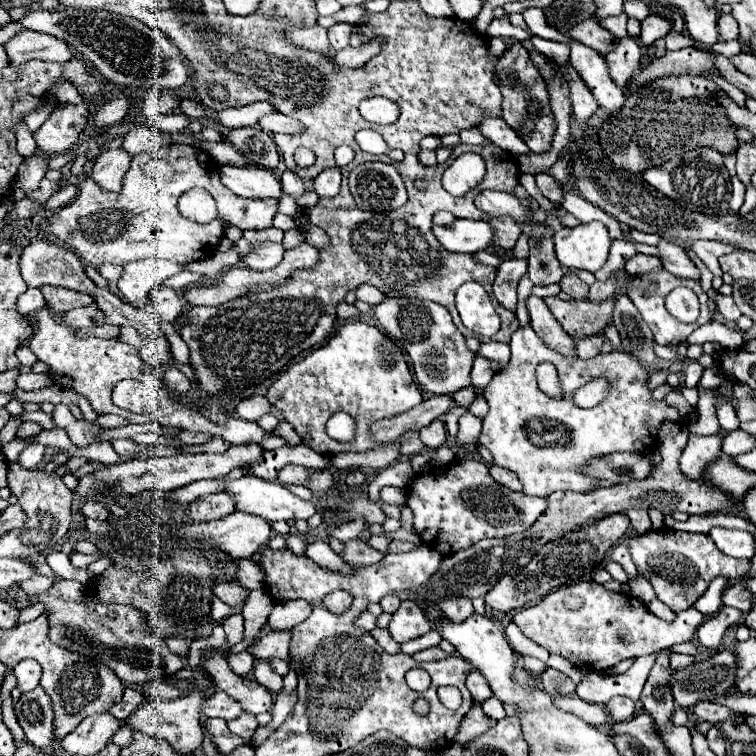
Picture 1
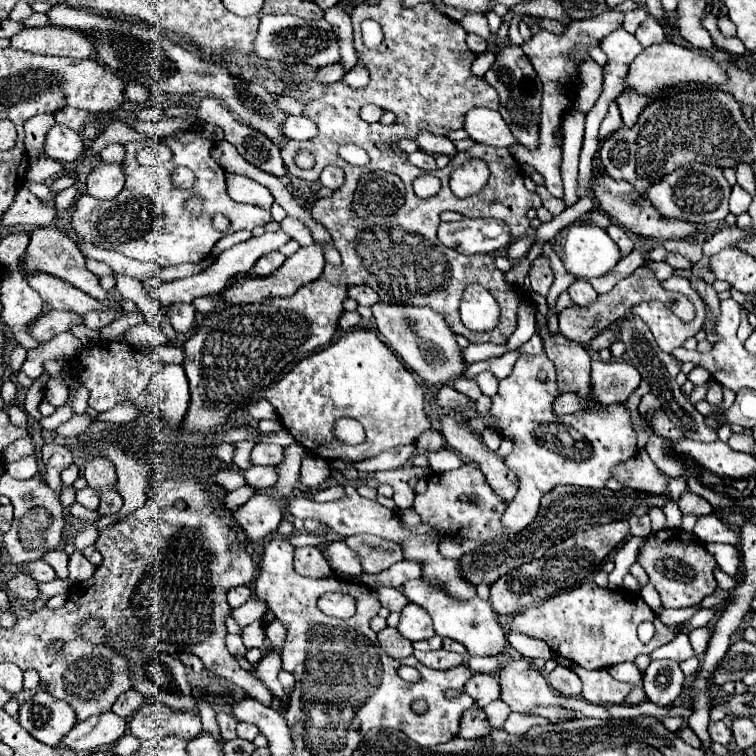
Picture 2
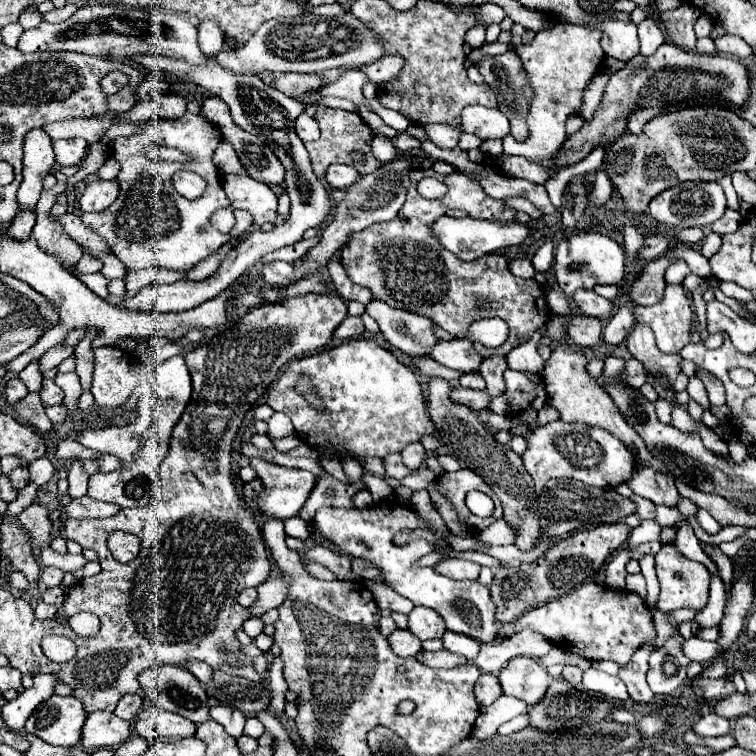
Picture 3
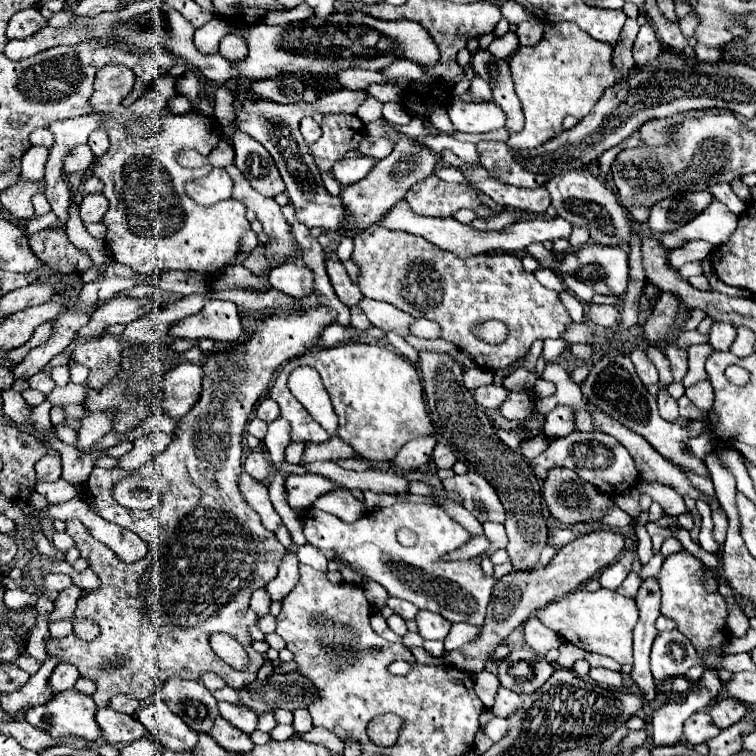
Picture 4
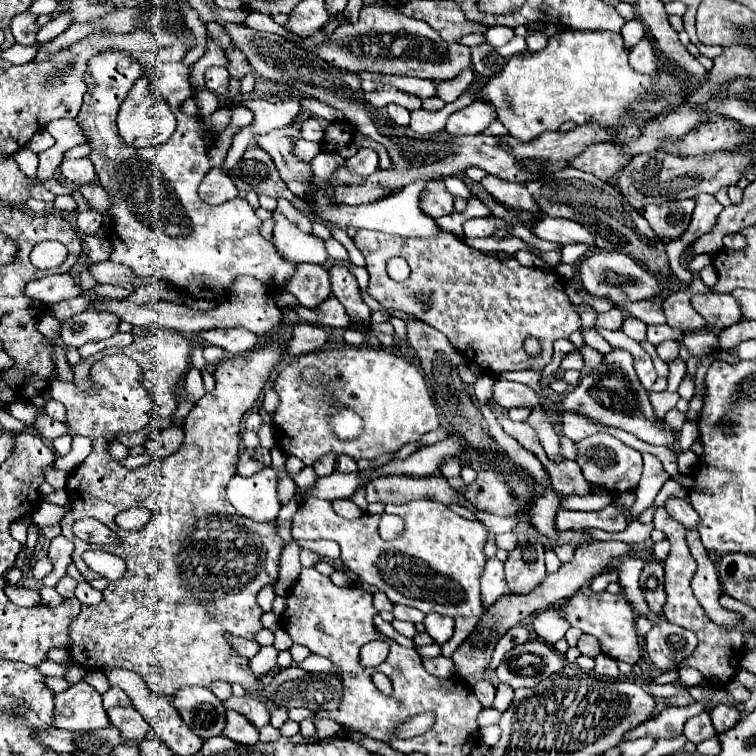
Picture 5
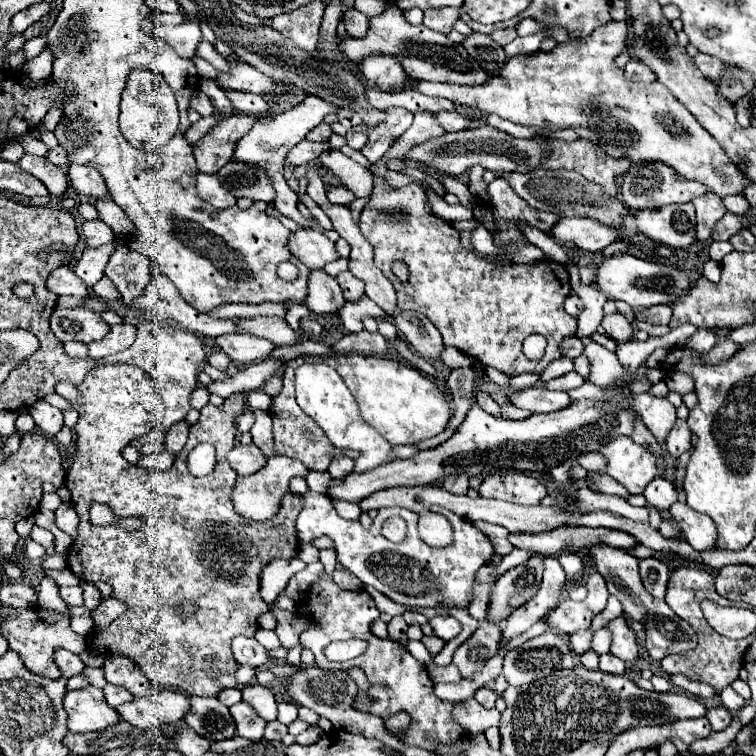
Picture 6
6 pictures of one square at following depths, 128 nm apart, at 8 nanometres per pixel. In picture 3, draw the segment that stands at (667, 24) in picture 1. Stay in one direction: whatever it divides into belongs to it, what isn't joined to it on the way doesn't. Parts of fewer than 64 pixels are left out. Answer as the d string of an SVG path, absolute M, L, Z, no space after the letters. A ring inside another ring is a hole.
M646 18L638 24L638 38L640 38L640 52L644 56L656 52L660 44L664 44L664 34L652 18Z

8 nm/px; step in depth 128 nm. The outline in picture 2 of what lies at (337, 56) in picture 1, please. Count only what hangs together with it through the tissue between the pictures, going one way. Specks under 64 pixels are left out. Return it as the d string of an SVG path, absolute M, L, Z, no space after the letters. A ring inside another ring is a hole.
M336 62L336 64L328 64L328 66L320 68L318 70L318 80L320 82L326 82L326 84L328 82L338 82L338 80L344 78L344 74L346 74L344 66L340 62Z

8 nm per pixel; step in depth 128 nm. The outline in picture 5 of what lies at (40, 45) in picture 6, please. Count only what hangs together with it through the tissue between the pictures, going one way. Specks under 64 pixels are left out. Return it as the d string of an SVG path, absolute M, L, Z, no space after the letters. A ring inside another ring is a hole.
M64 10L60 16L56 16L56 18L50 20L46 26L40 28L40 32L38 32L38 42L50 42L50 40L54 40L54 38L56 38L58 34L62 34L70 24L72 24L70 10Z

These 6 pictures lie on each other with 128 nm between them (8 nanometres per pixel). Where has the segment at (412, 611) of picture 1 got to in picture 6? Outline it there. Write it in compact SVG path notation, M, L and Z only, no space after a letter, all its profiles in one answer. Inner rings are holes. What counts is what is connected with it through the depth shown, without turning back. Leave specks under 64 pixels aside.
M436 616L436 618L430 618L428 624L432 626L434 634L446 642L452 640L454 636L458 636L458 632L460 632L460 622L452 616Z

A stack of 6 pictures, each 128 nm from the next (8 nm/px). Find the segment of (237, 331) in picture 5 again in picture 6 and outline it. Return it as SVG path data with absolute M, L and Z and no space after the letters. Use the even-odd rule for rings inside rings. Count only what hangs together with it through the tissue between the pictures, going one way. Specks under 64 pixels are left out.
M242 332L222 334L222 336L216 336L214 340L220 346L220 350L228 354L230 360L240 364L252 364L252 362L264 360L274 350L272 342L264 338L256 338L252 334L242 334Z

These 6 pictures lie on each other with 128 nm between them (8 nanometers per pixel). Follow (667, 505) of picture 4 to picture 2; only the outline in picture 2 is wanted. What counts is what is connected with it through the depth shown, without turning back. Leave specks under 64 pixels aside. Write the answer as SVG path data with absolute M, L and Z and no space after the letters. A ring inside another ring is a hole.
M638 450L636 456L624 460L612 468L612 476L626 488L664 494L668 488L668 478L656 468L646 450Z

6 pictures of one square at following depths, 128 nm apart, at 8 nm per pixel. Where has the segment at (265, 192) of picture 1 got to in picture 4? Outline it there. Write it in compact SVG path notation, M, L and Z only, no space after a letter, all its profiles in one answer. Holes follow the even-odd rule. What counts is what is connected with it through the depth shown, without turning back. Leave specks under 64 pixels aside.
M228 166L226 172L230 174L230 178L232 178L232 182L234 182L232 198L238 200L238 202L242 202L246 208L254 210L256 218L258 218L260 224L264 226L264 232L270 236L270 244L260 246L260 248L254 248L254 250L248 254L248 258L242 262L242 266L248 268L250 272L258 274L258 276L264 276L264 274L268 274L276 264L282 264L282 262L286 262L286 260L290 260L290 258L296 258L296 256L298 256L296 240L292 240L292 230L288 228L288 222L284 220L284 216L282 216L282 212L280 212L280 206L274 202L274 198L268 198L268 196L256 192L256 190L250 186L250 182L244 178L244 174L242 174L236 166Z

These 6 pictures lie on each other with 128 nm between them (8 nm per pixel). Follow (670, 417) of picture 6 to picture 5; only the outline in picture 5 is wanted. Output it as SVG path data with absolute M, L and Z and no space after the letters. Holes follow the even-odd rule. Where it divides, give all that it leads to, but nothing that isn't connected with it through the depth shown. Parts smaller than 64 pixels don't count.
M664 390L664 392L660 392L660 394L650 392L650 400L652 400L652 406L654 406L654 412L656 412L658 420L662 420L664 414L666 414L670 408L676 406L678 398L680 398L680 396L678 396L676 392L668 392L668 390Z

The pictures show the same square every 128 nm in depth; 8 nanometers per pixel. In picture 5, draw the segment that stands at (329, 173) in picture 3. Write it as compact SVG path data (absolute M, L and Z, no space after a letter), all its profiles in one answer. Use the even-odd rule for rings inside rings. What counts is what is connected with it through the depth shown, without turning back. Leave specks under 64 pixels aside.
M358 150L346 160L346 168L358 176L370 176L378 170L378 154L374 150Z

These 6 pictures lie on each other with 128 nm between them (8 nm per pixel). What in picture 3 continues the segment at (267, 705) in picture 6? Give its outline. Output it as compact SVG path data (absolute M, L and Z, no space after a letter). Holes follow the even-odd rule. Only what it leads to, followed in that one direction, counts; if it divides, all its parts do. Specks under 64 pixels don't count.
M214 706L210 708L210 716L212 720L216 720L218 724L224 726L224 730L234 736L234 738L240 738L242 736L242 730L244 730L244 720L246 716L242 712L236 712L234 708L228 708L228 706Z

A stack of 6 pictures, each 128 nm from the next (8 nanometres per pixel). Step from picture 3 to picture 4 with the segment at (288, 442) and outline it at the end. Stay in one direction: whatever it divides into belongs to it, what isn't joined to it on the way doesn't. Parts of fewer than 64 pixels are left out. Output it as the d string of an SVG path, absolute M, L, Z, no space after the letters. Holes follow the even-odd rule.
M290 442L285 450L285 459L292 464L300 464L305 445L300 442Z

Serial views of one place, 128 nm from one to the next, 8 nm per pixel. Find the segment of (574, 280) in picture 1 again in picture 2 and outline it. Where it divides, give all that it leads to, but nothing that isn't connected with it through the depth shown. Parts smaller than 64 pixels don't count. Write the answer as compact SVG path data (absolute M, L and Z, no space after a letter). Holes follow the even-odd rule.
M576 280L574 284L570 284L568 294L570 294L572 302L574 304L580 304L580 306L588 306L588 304L592 304L592 300L598 298L596 290L586 280Z

